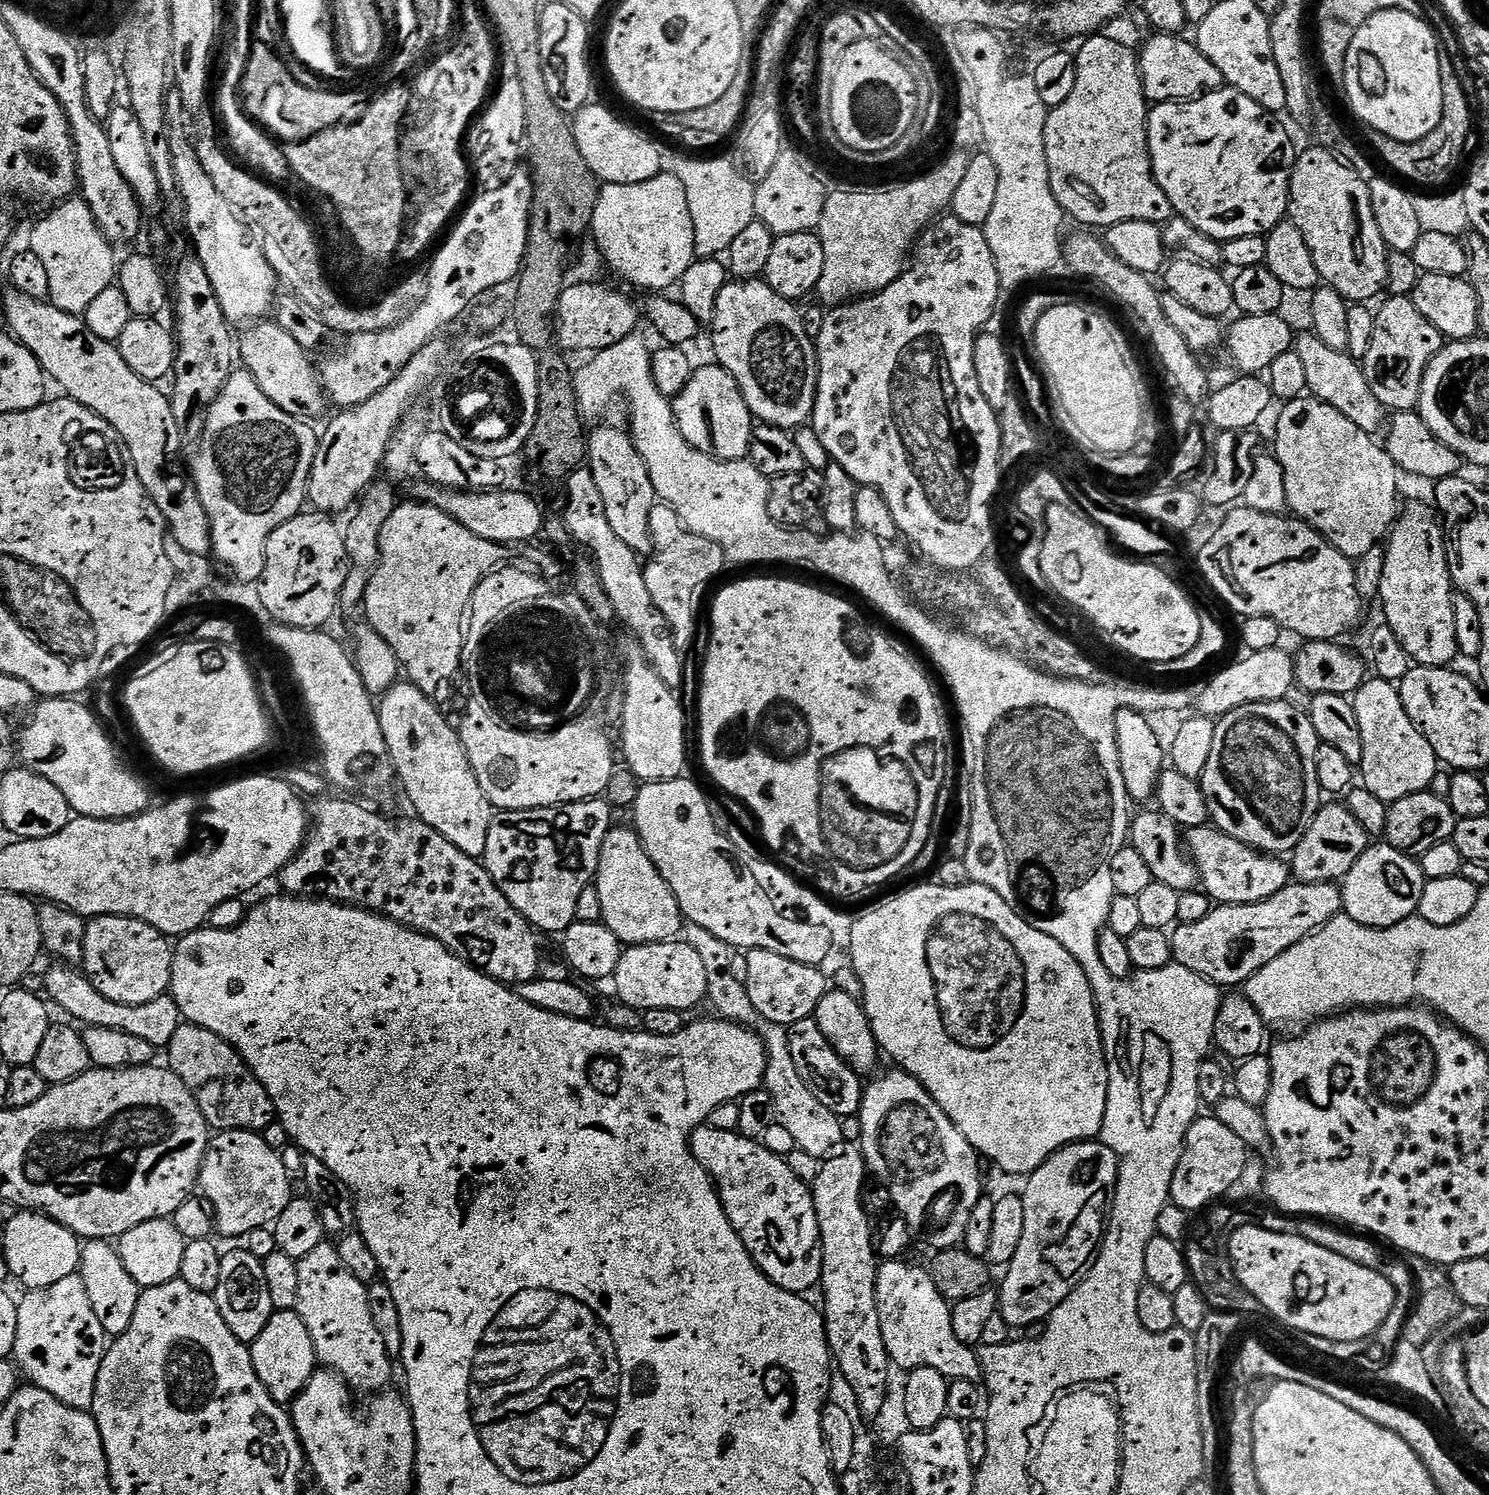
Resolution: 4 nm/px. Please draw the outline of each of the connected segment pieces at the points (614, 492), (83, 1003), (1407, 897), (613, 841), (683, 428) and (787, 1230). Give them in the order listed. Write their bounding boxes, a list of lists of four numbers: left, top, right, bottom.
[[586,423,658,554],[43,962,182,1050],[1340,842,1425,928],[594,826,682,945],[672,362,754,460],[691,1123,823,1294]]

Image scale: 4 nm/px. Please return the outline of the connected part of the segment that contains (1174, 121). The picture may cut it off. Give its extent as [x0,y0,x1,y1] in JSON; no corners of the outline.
[1148,86,1298,242]

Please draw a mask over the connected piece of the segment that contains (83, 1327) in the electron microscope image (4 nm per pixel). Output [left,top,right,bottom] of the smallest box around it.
[13,1272,108,1411]

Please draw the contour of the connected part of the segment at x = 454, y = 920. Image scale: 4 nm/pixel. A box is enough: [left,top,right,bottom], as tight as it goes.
[278,798,541,986]

